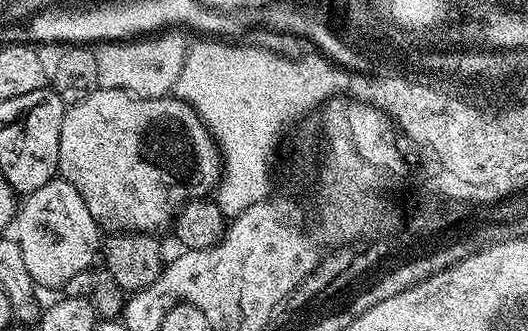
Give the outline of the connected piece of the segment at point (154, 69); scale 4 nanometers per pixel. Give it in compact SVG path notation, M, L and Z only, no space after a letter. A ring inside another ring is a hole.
M161 30L143 38L132 38L127 42L104 42L95 49L98 58L98 82L101 88L113 88L130 92L142 98L158 98L167 96L175 89L178 74L182 74L182 66L188 57L189 41L184 41L185 33L180 30Z

